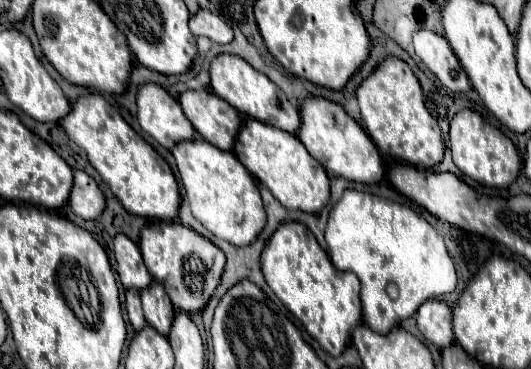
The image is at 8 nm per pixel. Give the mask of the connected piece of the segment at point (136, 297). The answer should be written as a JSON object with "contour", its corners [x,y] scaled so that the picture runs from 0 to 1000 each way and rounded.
{"contour":[[[241,783],[237,789],[237,843],[241,843],[241,864],[249,875],[249,886],[256,897],[264,897],[275,881],[275,864],[267,854],[267,821],[264,821],[264,794],[256,783]]]}

